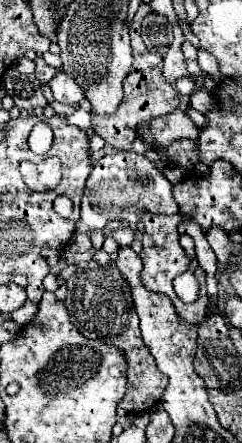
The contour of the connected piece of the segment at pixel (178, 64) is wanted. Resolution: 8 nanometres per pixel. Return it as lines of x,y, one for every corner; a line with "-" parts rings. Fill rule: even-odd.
178,24
173,26
173,34
173,44
169,46
169,50
167,50
165,58
163,58
163,62
165,62
163,74
165,74
169,84
175,84
175,80
189,76
187,64
185,64
185,58
183,58
183,52
181,52
181,42
185,38
183,38
183,31

